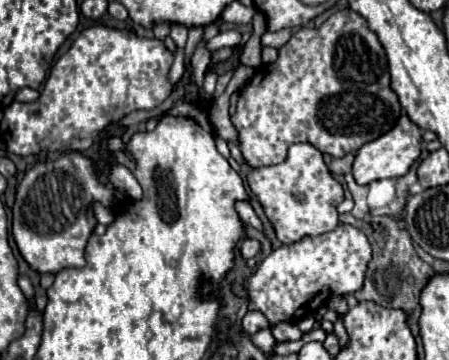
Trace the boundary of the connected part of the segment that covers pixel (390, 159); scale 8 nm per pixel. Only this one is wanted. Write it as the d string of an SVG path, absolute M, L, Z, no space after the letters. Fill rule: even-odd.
M401 116L401 122L397 122L397 126L389 132L383 134L381 138L367 142L355 156L353 162L353 176L357 180L357 184L365 186L369 182L375 180L383 180L383 178L399 178L405 176L411 168L411 164L421 156L421 130L417 124L413 124L409 120L409 116Z

